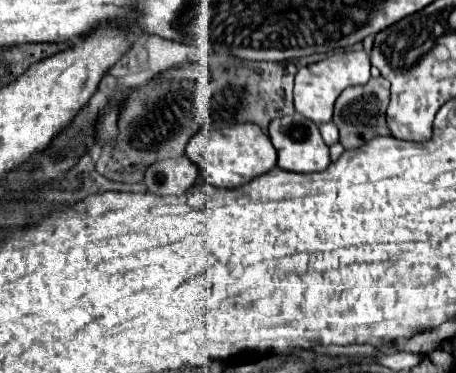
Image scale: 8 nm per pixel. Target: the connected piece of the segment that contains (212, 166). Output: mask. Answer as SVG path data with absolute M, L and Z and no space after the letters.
M243 123L227 129L199 129L185 149L187 157L199 167L201 177L215 187L239 187L253 177L269 171L277 163L277 151L259 125Z

